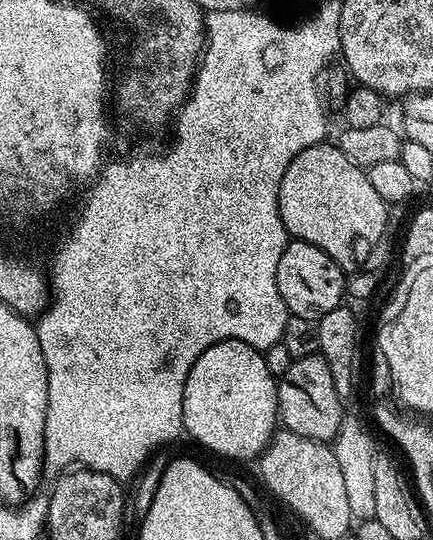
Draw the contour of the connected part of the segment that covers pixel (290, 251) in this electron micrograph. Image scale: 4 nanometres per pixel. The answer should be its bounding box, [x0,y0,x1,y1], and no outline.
[278,239,346,321]

